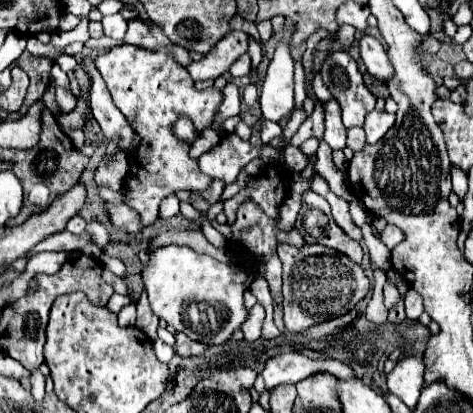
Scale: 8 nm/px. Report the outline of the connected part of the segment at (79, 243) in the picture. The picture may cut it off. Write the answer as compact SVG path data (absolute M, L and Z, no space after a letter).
M60 231L44 241L40 241L30 253L28 257L32 257L34 253L40 253L40 251L82 251L82 255L88 255L88 257L96 257L100 259L100 255L104 253L100 247L96 247L90 239L88 233L82 233L82 235L72 235L70 231Z

